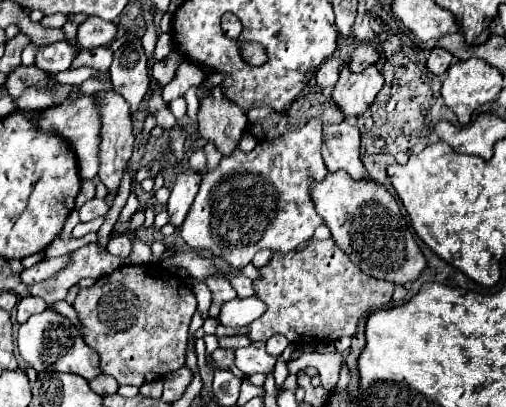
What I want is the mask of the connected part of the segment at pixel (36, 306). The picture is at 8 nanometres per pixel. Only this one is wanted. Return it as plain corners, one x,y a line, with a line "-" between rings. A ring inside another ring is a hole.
23,297
19,303
17,303
17,321
19,323
25,323
31,315
35,313
43,313
47,307
47,303
41,299
41,297

